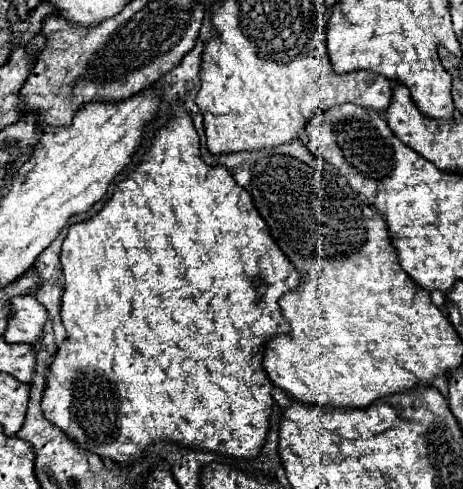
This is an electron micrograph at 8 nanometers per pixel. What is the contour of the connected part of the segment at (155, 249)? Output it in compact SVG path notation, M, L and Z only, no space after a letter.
M182 106L170 108L170 120L166 126L156 130L154 140L144 154L144 160L132 170L114 190L112 198L102 206L98 214L92 218L72 224L70 232L62 244L62 306L60 316L66 328L66 338L58 346L54 360L48 368L48 380L42 396L44 416L62 428L68 436L72 436L86 450L96 452L100 458L108 458L112 462L132 462L126 452L146 452L146 448L156 440L178 442L186 448L194 450L212 450L218 454L234 456L234 458L254 458L260 454L266 432L270 428L268 416L272 412L272 382L268 380L262 368L262 346L268 338L276 334L288 334L290 326L284 320L278 300L282 294L290 292L300 284L300 272L292 266L292 262L284 256L278 244L272 240L270 230L258 210L252 204L252 198L246 188L240 188L228 168L216 164L210 166L200 158L198 150L198 134L192 126L188 112Z

